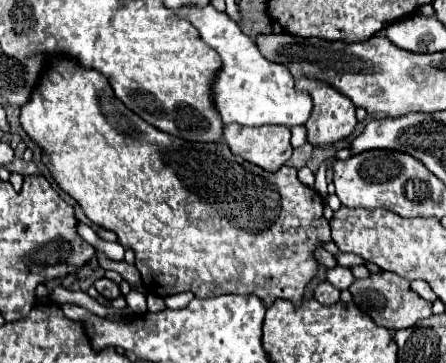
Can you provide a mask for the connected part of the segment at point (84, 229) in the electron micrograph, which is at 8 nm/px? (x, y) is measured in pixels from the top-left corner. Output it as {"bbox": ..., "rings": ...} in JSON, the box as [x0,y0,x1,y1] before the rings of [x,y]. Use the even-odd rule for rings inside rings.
{"bbox":[78,224,125,260],"rings":[[[78,224],[78,234],[86,238],[97,250],[104,252],[111,260],[124,260],[125,249],[119,243],[100,240],[96,232],[90,230],[86,224]]]}

